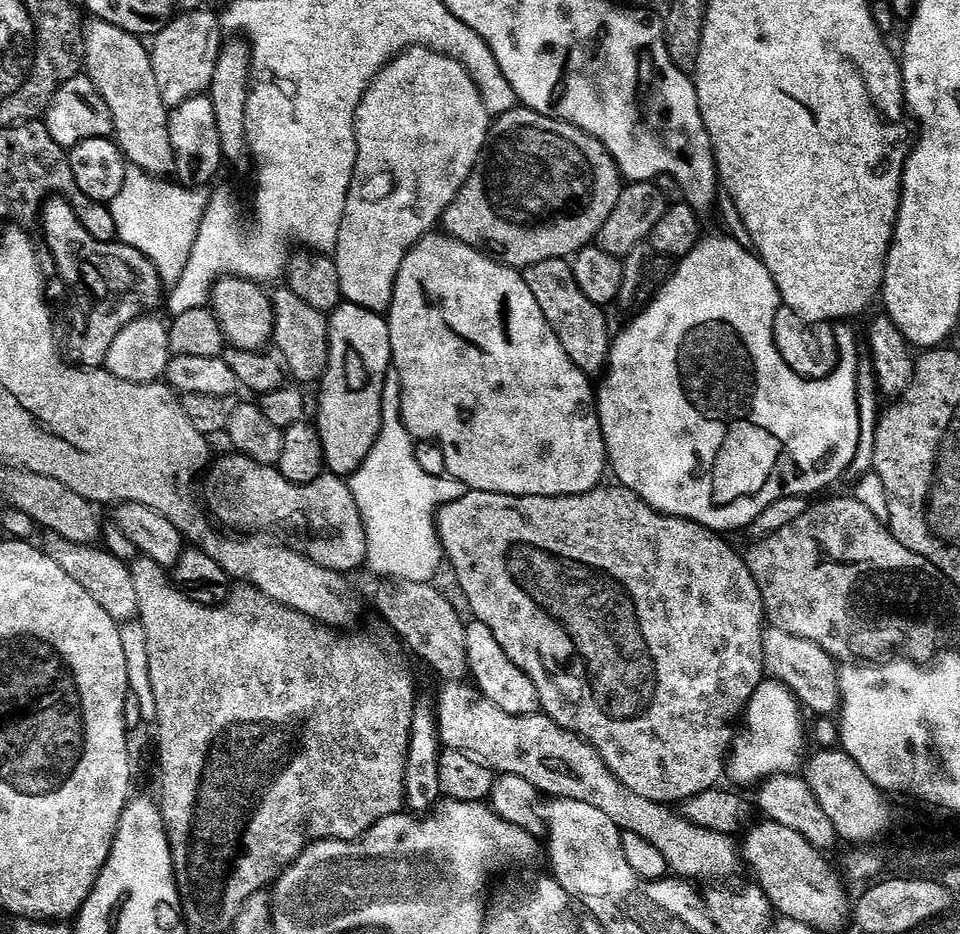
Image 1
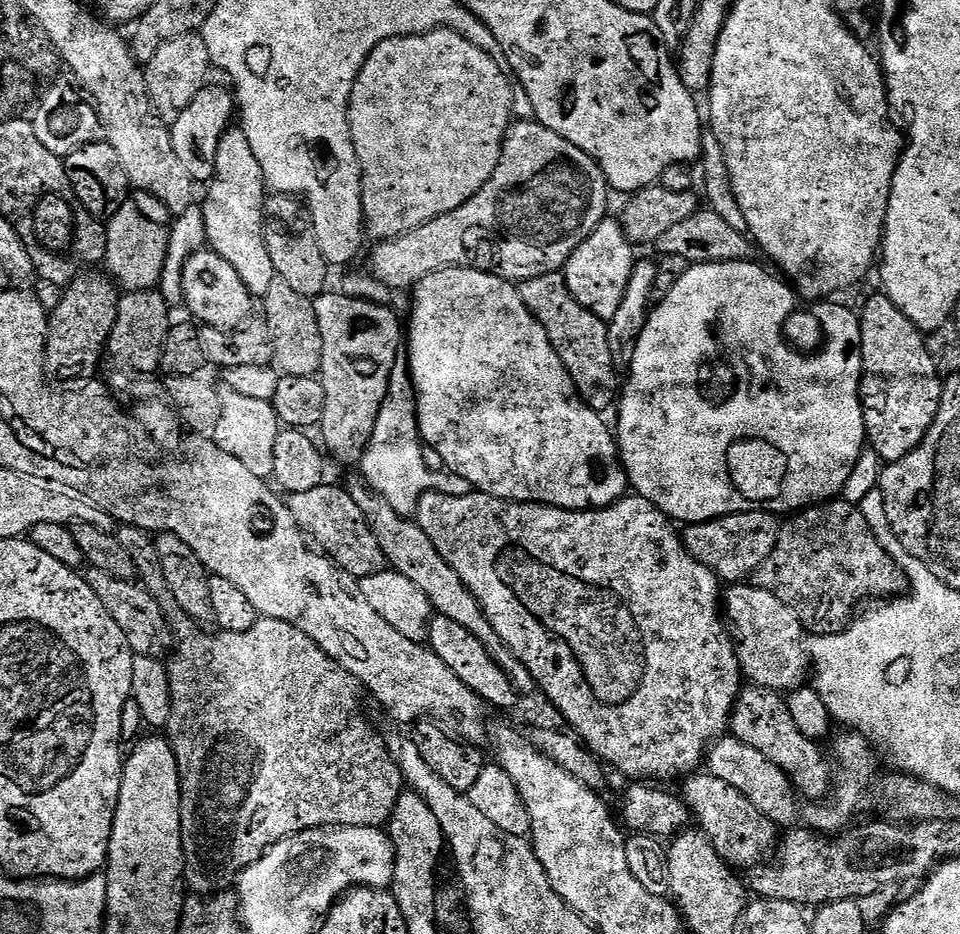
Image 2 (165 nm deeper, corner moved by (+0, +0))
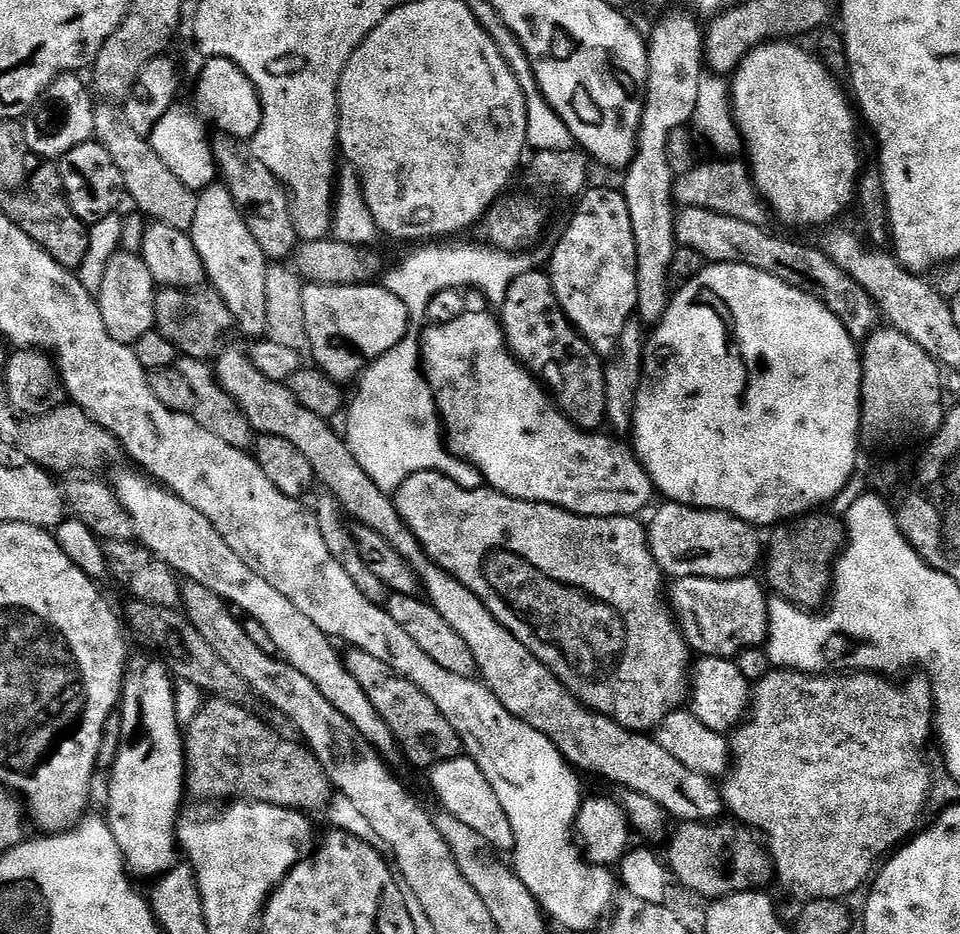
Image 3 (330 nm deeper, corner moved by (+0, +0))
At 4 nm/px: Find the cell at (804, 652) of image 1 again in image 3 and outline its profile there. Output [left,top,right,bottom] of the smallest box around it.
[670,576,769,660]

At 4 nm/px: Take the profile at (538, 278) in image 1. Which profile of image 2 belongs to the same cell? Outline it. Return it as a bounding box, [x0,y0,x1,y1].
[518,271,622,413]

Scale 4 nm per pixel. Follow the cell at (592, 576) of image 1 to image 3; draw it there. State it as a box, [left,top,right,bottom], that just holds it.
[394,471,694,734]

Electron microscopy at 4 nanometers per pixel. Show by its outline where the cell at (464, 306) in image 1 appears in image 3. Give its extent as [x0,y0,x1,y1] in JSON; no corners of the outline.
[422,312,654,517]

